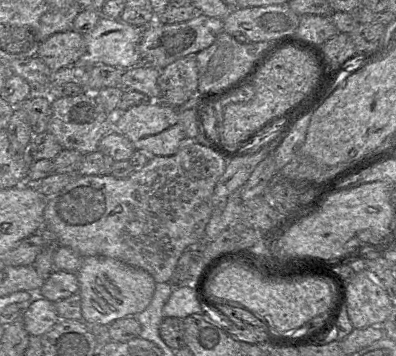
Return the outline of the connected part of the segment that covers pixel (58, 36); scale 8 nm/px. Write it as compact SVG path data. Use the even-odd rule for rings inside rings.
M69 30L55 33L45 40L38 49L37 57L55 71L78 63L84 51L84 35Z

